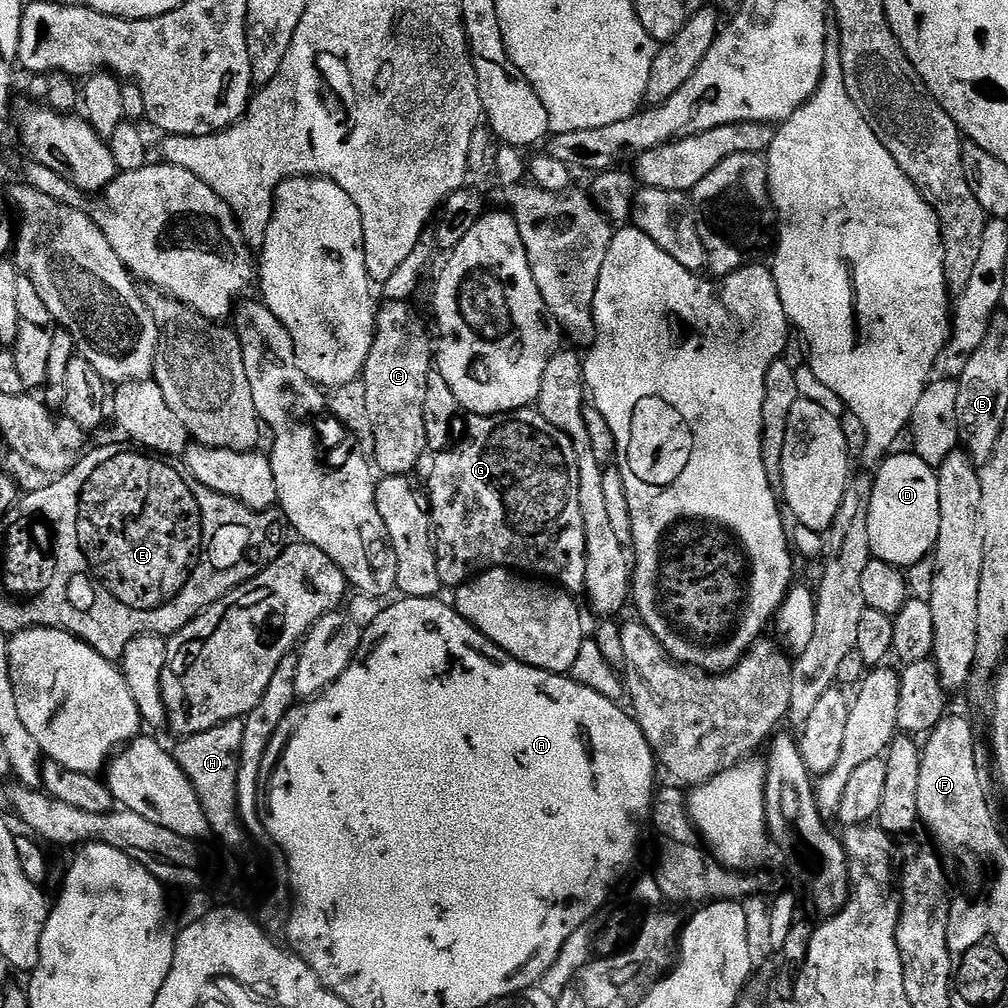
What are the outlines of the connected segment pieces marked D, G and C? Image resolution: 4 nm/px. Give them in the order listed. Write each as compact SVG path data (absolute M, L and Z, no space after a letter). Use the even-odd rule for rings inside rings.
M911 451L889 455L875 469L870 494L870 550L873 557L901 570L930 556L938 538L937 469Z
M536 410L505 412L502 416L472 416L469 421L468 437L457 448L452 446L435 453L433 460L436 461L428 476L426 500L430 505L432 539L436 545L441 585L455 590L481 572L507 568L555 582L569 594L583 593L586 526L582 526L578 462L570 438L562 434L562 430L550 426L550 422Z
M394 301L377 311L374 346L370 346L362 373L368 424L373 427L377 443L374 464L384 476L412 474L428 452L422 402L426 402L428 375L434 370L434 340L428 337L419 314L411 306L408 302Z

